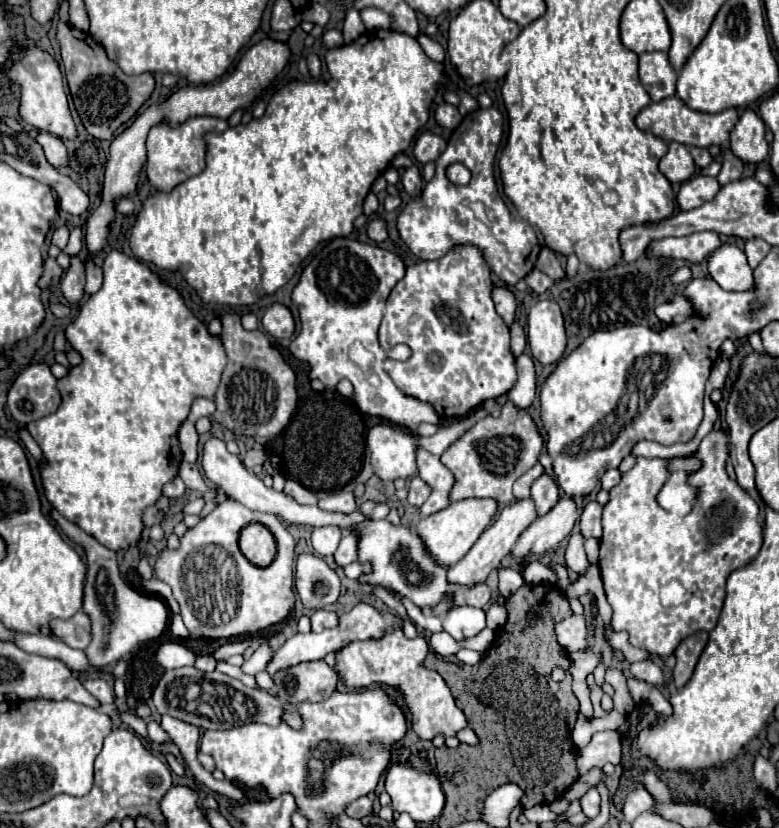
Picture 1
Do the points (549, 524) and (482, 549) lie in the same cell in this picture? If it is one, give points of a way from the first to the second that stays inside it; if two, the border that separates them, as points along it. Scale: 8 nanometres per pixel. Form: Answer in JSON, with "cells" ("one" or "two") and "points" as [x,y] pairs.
{"cells":"two","points":[[511,553],[519,536],[538,517]]}

